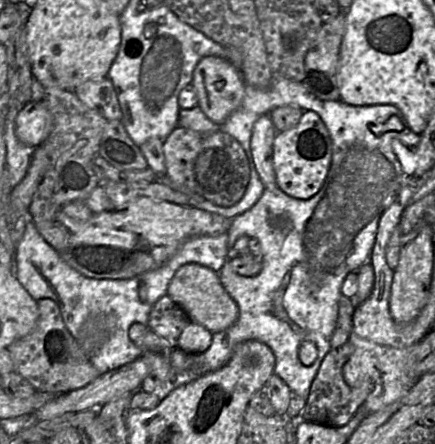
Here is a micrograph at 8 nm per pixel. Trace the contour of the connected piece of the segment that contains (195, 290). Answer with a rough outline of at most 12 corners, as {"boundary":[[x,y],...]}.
{"boundary":[[197,263],[175,273],[167,296],[212,333],[238,305],[219,273]]}

